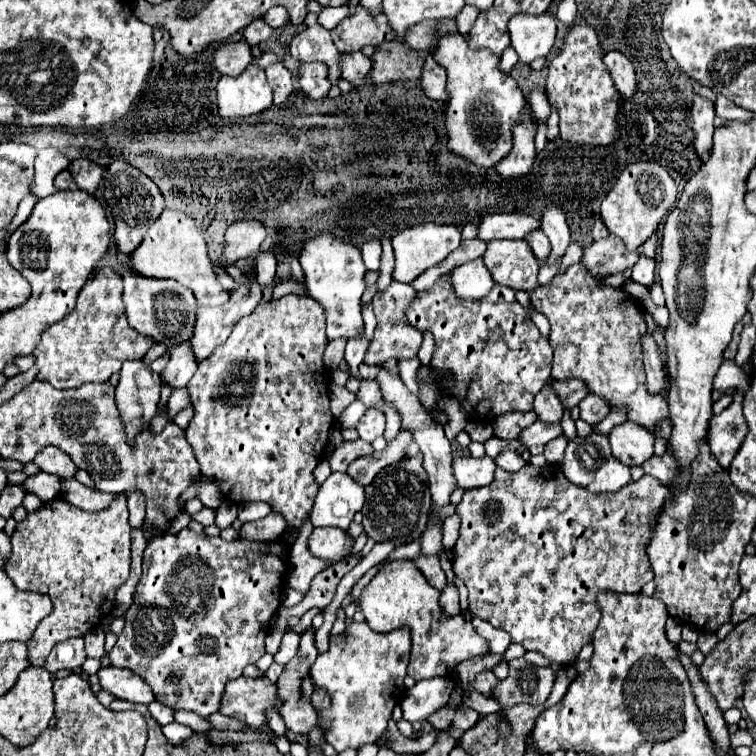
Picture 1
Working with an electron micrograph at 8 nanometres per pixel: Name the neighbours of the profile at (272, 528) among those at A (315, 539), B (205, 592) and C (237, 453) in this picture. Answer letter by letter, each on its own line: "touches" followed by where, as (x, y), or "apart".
A: apart
B: touches (258, 540)
C: touches (282, 515)

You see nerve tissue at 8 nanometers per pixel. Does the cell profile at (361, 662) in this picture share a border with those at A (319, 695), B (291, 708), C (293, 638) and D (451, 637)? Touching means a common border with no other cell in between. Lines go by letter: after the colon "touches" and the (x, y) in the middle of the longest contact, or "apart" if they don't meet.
A: touches (328, 693)
B: touches (310, 670)
C: apart
D: touches (391, 631)

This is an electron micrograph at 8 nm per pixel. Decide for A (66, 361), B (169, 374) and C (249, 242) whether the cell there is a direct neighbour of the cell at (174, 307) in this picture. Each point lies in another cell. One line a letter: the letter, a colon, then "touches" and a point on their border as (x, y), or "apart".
A: touches (126, 314)
B: touches (178, 342)
C: apart

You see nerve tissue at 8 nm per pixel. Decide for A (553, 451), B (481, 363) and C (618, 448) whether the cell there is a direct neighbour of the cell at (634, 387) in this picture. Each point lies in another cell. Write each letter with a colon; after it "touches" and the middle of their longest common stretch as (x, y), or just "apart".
A: apart
B: touches (551, 357)
C: touches (642, 425)

